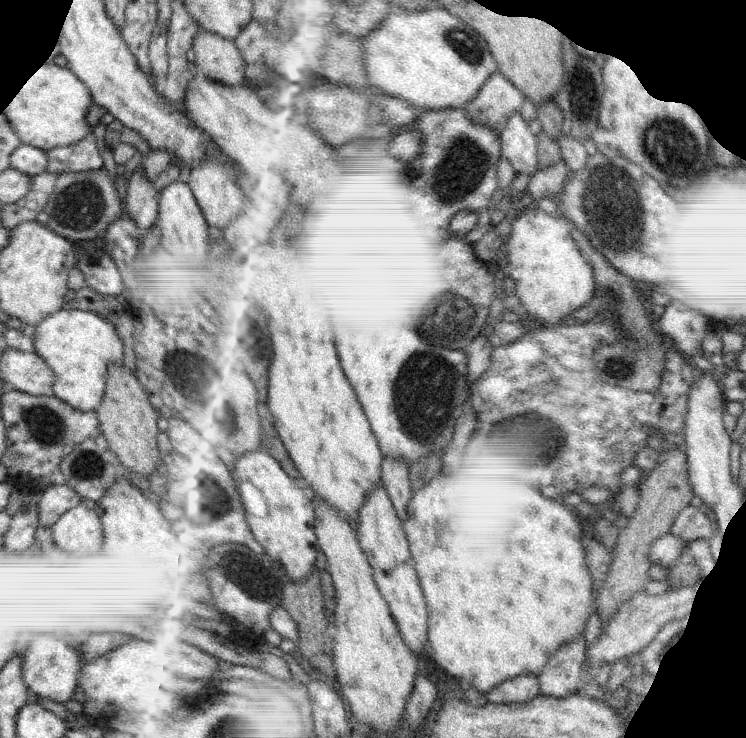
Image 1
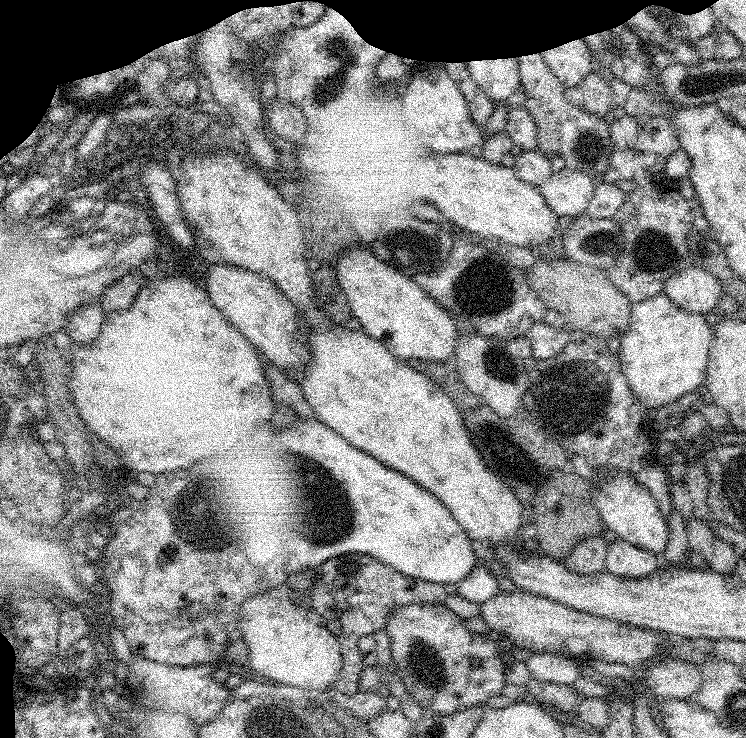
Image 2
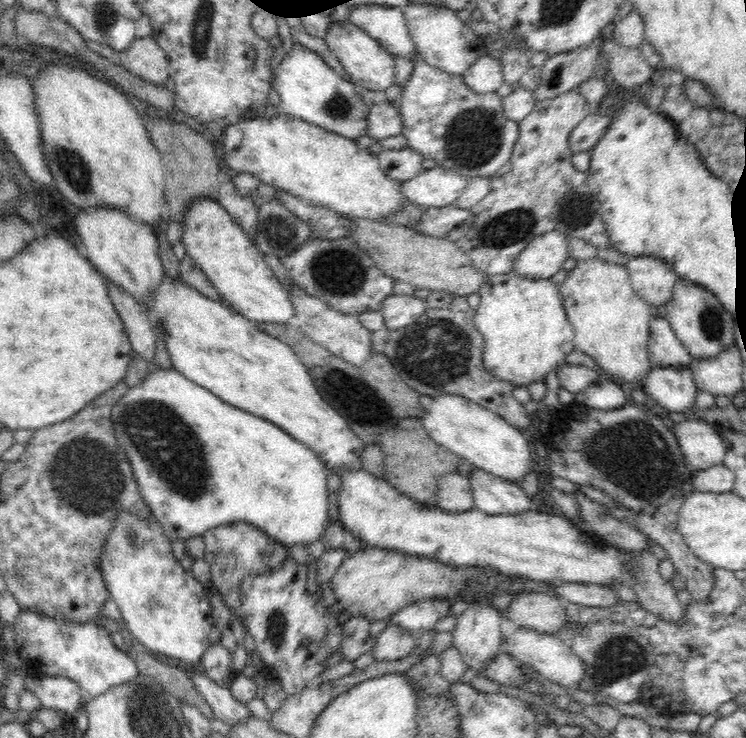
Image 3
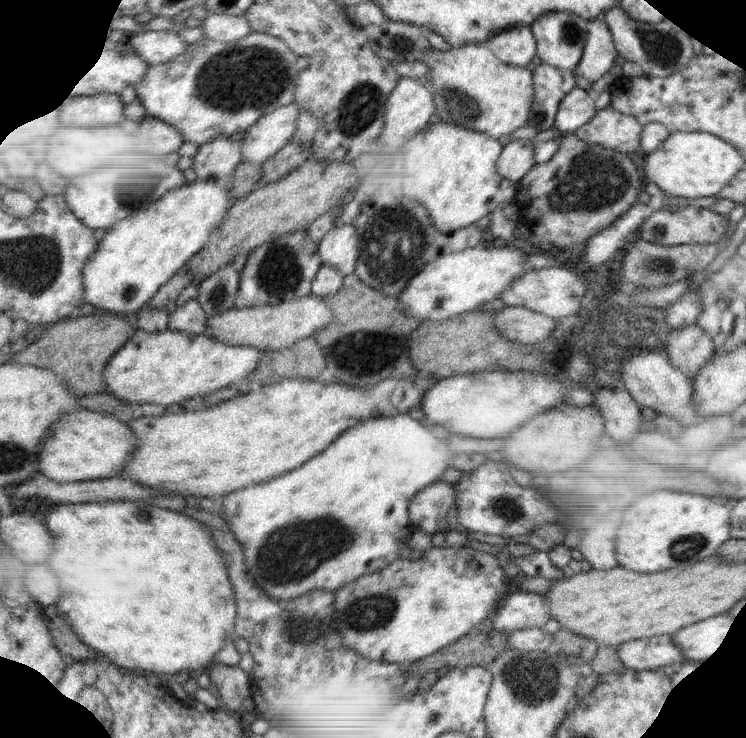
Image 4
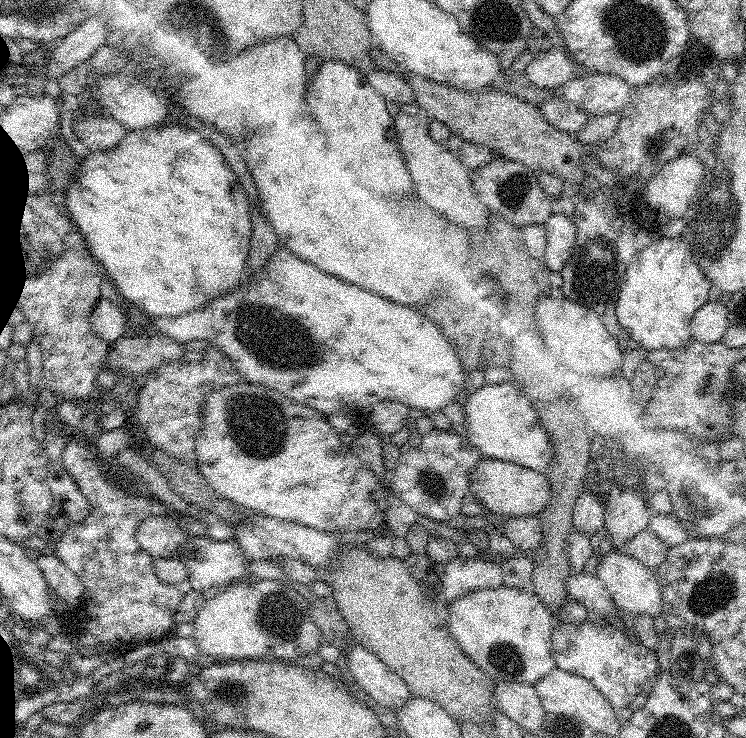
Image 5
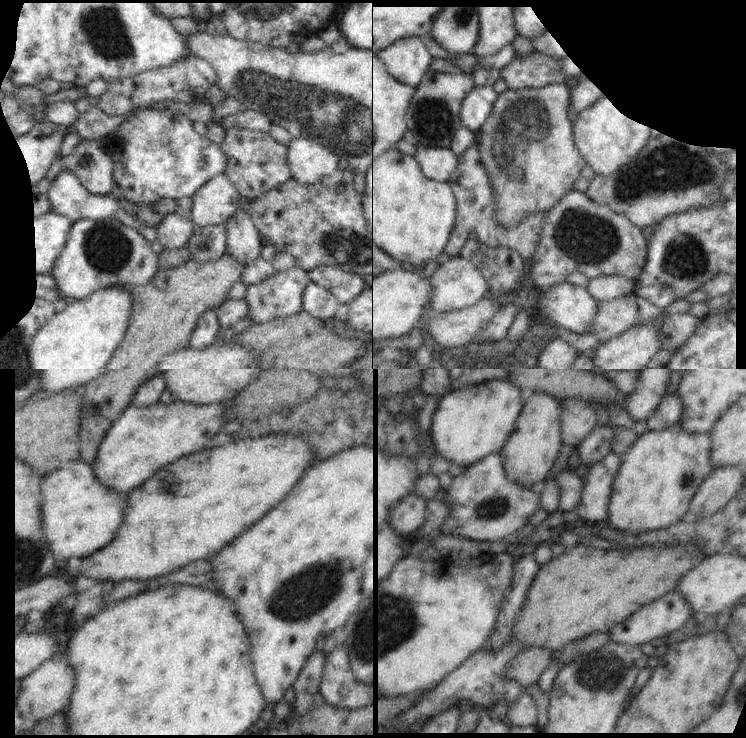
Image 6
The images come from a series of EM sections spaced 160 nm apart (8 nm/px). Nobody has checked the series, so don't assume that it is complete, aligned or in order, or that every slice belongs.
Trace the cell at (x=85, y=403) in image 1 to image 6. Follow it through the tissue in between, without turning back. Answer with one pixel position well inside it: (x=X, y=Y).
(x=410, y=216)

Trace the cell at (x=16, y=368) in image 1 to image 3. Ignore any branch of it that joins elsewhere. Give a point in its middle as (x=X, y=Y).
(x=544, y=255)

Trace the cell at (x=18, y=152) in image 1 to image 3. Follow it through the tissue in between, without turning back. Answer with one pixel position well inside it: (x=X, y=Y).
(x=718, y=480)

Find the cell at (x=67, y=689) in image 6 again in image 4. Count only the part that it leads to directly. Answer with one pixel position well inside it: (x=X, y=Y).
(x=44, y=588)

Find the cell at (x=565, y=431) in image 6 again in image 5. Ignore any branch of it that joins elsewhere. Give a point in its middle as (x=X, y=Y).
(x=527, y=534)

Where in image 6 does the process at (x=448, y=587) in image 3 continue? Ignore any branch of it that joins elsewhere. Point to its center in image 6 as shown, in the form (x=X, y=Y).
(x=531, y=450)

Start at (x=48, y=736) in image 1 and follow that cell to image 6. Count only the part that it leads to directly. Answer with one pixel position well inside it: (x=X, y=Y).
(x=70, y=197)

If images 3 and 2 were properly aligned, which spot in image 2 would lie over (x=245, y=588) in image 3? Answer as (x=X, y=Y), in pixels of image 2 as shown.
(x=377, y=601)

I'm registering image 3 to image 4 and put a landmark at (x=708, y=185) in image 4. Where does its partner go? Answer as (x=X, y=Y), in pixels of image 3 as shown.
(x=696, y=546)

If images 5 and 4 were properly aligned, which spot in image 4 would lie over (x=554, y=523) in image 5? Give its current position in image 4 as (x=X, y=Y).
(x=590, y=434)

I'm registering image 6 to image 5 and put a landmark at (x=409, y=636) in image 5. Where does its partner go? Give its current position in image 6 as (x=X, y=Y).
(x=646, y=568)

